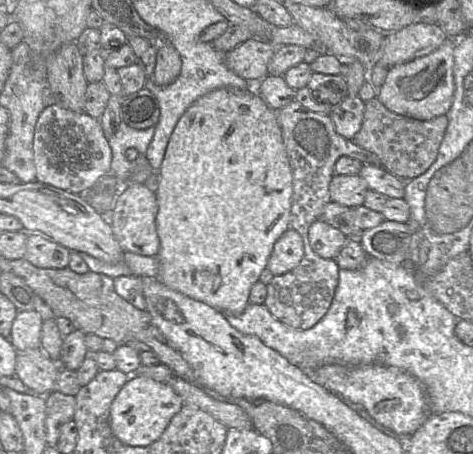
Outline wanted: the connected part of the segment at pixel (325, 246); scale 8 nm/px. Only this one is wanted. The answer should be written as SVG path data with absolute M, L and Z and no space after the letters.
M318 219L308 229L308 238L313 251L322 258L333 259L347 241L337 228Z

